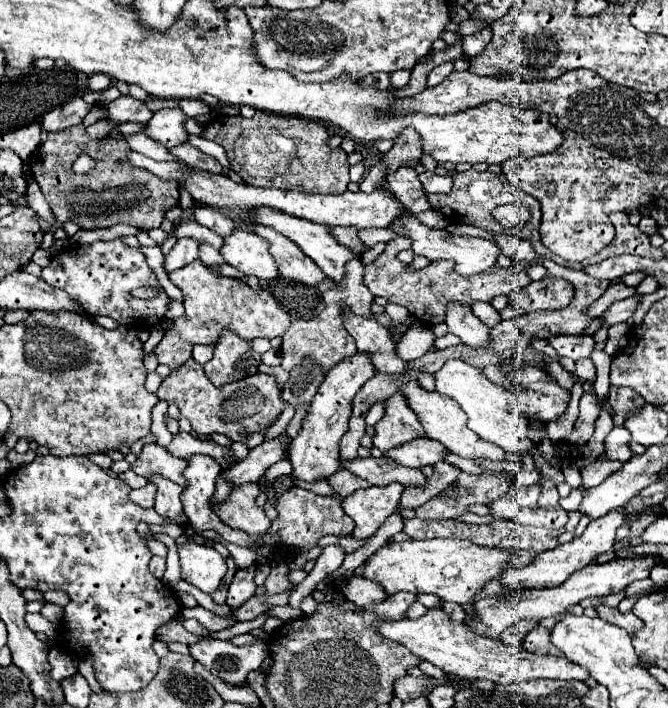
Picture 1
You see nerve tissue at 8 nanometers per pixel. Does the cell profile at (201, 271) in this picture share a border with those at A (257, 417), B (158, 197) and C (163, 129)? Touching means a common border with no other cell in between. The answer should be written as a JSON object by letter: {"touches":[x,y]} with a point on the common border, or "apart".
{"A":{"touches":[182,363]},"B":"apart","C":"apart"}

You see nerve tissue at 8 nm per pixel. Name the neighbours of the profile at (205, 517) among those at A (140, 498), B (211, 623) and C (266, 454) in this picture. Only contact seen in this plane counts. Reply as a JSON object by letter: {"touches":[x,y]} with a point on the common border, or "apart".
{"A":"apart","B":"apart","C":{"touches":[215,488]}}

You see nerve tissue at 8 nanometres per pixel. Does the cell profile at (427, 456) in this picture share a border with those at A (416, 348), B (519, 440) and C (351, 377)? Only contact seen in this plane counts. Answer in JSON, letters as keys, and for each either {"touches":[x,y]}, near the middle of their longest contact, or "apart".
{"A":"apart","B":"apart","C":"apart"}

